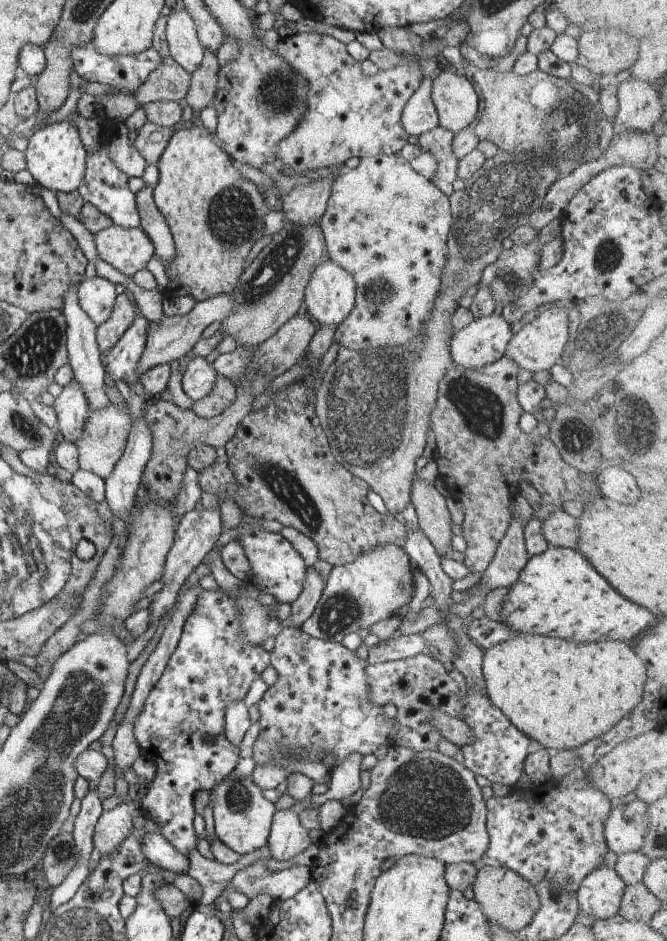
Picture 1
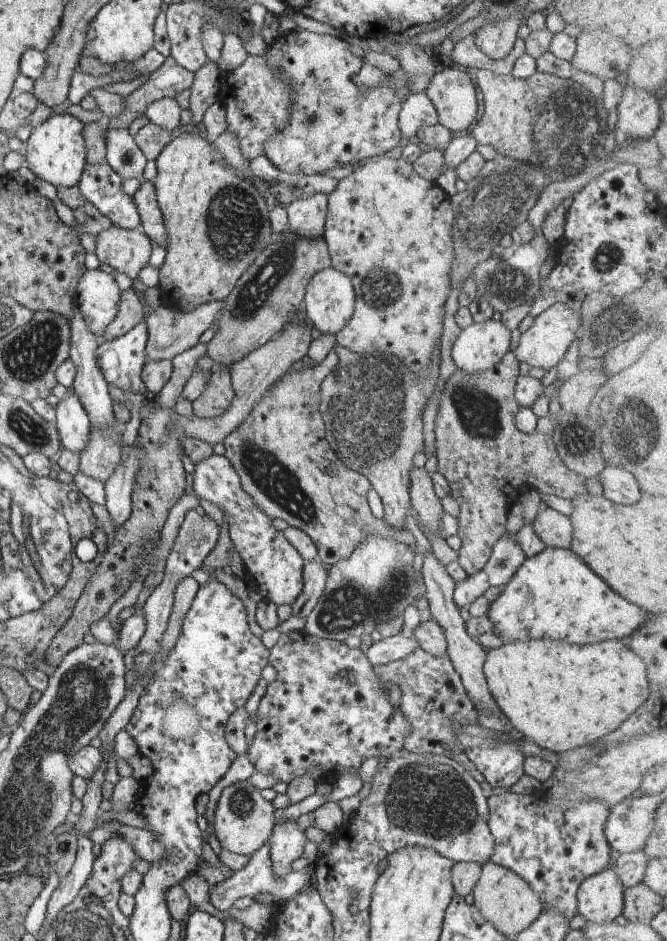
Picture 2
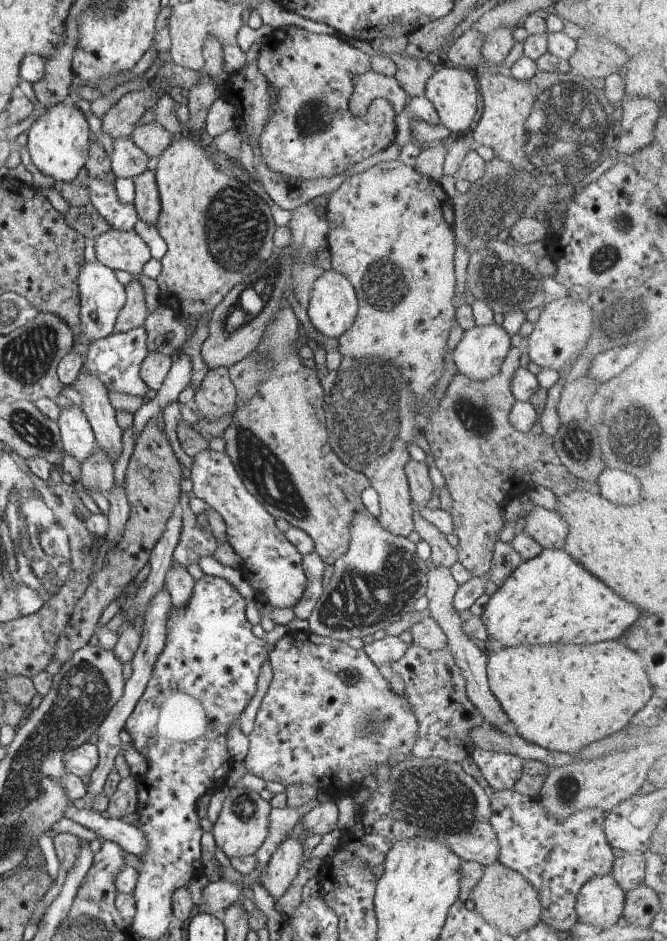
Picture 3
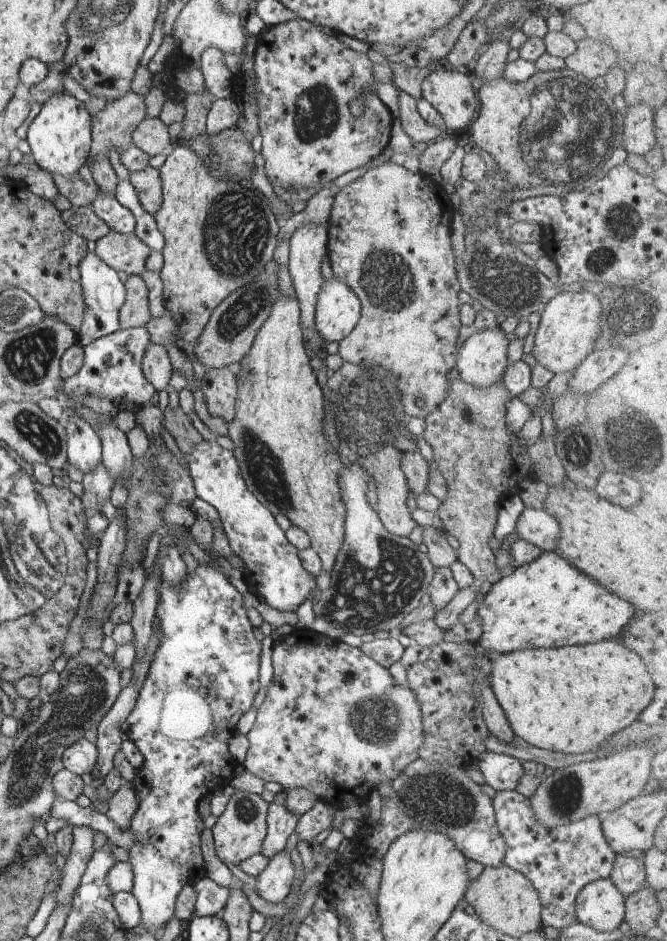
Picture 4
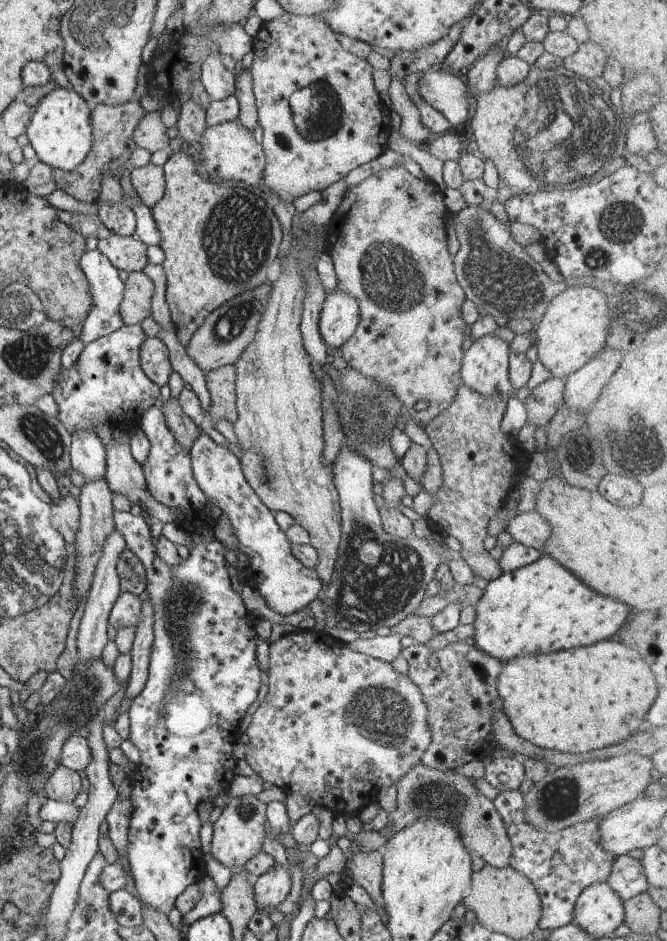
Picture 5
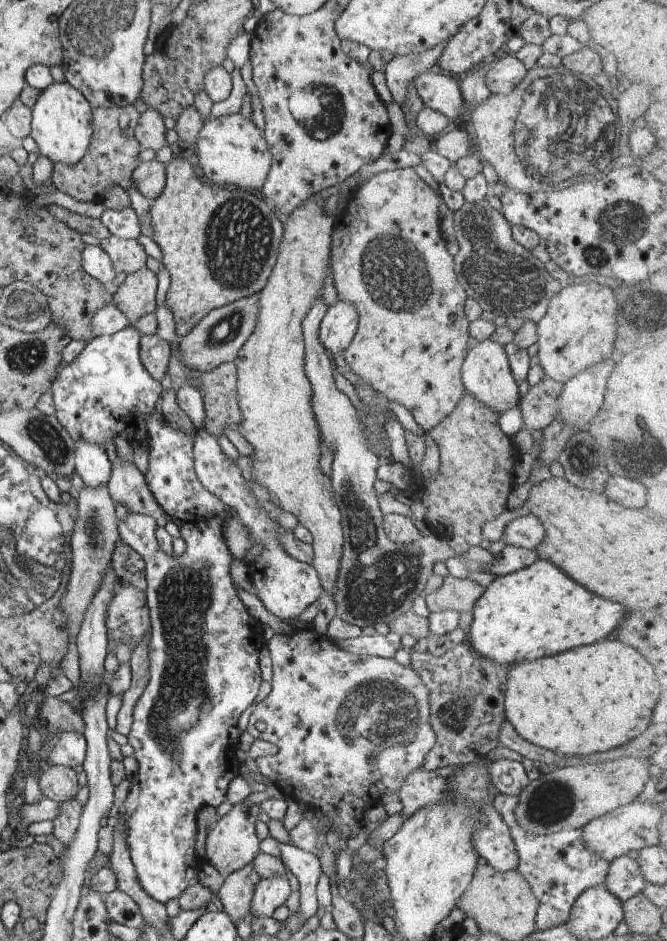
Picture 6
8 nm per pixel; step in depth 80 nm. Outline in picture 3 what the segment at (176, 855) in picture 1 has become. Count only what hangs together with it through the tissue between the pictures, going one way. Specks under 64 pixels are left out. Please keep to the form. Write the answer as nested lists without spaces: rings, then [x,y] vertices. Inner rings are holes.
[[[72,802],[65,808],[64,817],[93,830],[103,841],[119,844],[127,853],[141,856],[147,849],[147,840],[141,829],[122,819],[112,818],[86,806],[78,809]]]

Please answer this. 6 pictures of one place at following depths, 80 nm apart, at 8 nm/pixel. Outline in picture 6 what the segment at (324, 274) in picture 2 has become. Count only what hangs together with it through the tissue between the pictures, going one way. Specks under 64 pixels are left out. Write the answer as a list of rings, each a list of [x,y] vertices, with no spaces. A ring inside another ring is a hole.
[[[338,300],[333,306],[327,307],[326,314],[319,326],[319,339],[332,358],[348,348],[357,333],[358,323],[359,314],[350,303]]]

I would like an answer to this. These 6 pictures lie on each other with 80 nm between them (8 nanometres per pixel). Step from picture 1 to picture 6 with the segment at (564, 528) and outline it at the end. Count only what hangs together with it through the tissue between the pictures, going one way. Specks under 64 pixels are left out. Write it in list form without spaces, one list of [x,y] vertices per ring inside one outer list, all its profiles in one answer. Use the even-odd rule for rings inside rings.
[[[524,515],[511,520],[503,538],[507,545],[535,550],[545,537],[545,528],[537,515]]]

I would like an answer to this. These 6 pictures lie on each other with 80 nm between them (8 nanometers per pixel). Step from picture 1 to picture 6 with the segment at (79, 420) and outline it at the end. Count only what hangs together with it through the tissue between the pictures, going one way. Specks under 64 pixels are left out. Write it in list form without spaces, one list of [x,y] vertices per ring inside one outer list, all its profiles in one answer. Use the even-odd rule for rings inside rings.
[[[77,443],[75,446],[75,472],[78,473],[86,487],[106,487],[111,477],[113,464],[110,463],[105,449],[94,443]]]

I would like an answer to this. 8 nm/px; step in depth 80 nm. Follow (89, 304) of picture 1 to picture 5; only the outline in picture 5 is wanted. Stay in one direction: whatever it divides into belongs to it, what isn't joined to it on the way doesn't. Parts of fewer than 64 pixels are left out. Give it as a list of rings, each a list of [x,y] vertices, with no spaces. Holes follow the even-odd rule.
[[[98,248],[87,250],[79,260],[79,265],[87,276],[91,293],[93,294],[93,307],[90,309],[84,321],[81,335],[78,337],[86,346],[92,341],[116,332],[125,325],[119,311],[125,284],[122,283],[118,275],[118,269],[114,268],[114,265],[107,259],[107,256],[103,255]]]

